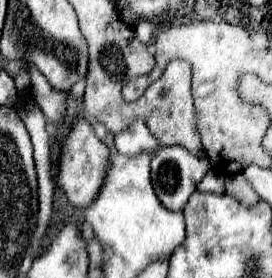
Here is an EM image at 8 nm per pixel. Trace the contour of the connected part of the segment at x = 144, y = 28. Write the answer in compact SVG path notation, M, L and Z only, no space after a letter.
M143 20L143 22L139 22L135 34L139 36L139 40L141 40L143 44L151 44L151 40L153 40L153 30L155 30L155 24Z

